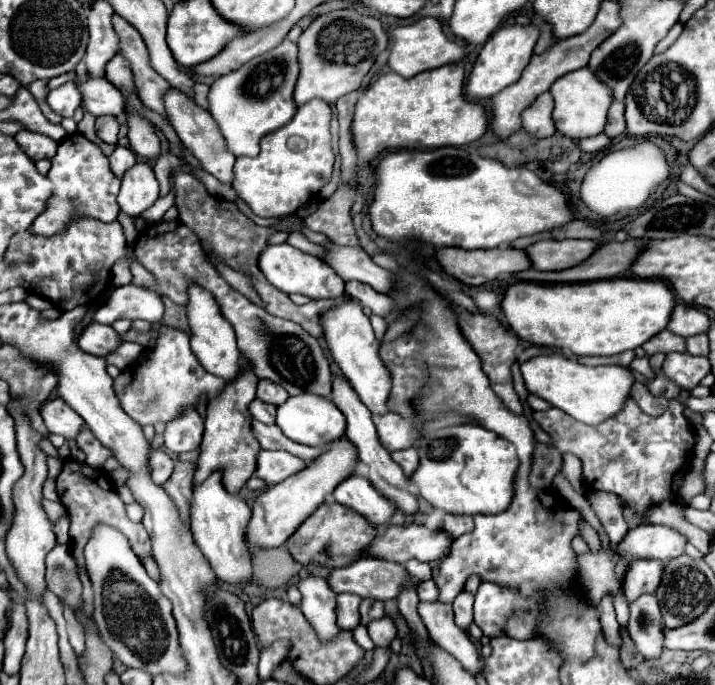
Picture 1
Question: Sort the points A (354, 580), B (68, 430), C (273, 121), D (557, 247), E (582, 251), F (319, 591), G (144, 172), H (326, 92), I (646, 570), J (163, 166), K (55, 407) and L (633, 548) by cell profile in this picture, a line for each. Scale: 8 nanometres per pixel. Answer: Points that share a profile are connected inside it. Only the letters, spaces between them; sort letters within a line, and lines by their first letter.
A
B K
C
D E
F
G
H
I
J
L

